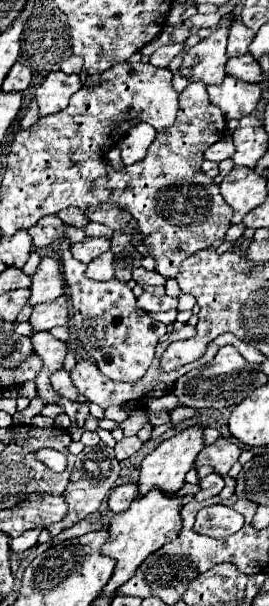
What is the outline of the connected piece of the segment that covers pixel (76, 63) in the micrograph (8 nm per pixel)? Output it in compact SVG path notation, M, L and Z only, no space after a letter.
M72 55L72 57L68 57L68 59L62 63L62 71L64 71L64 73L68 73L68 75L70 75L70 73L80 73L82 65L84 65L82 57Z

